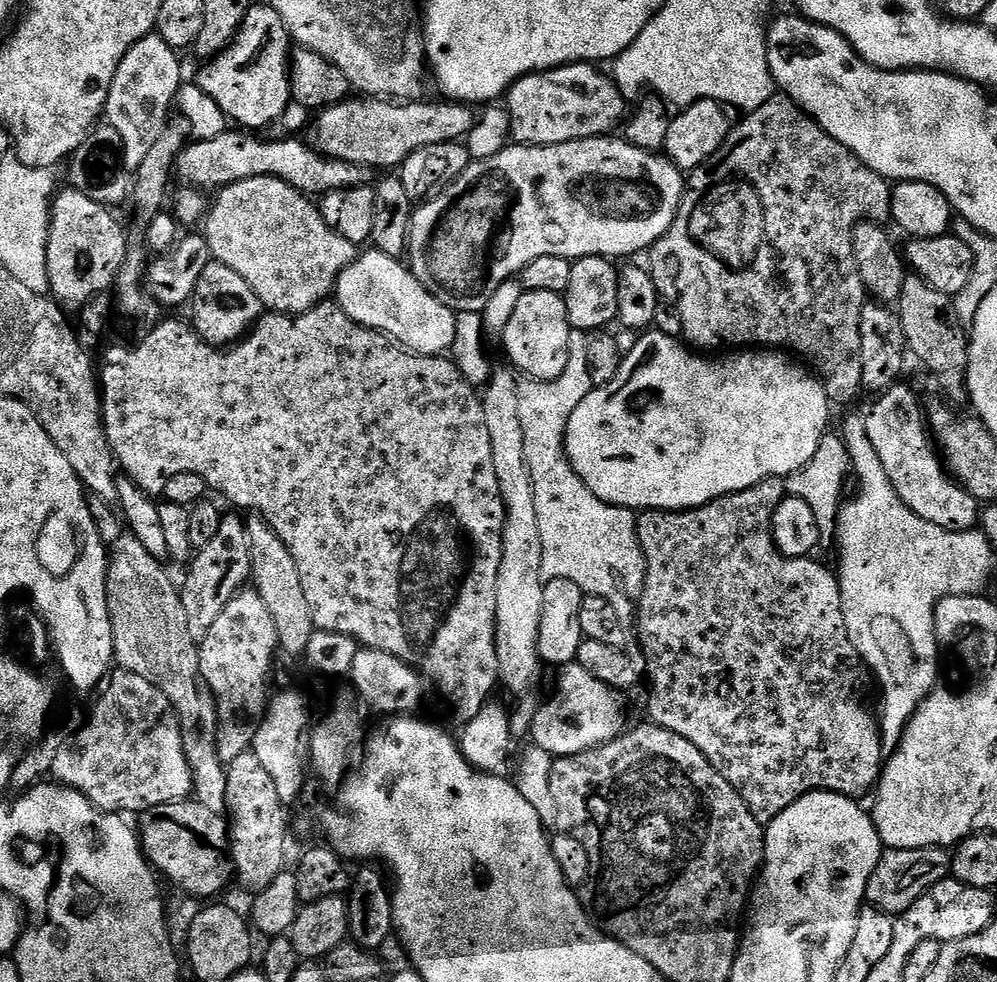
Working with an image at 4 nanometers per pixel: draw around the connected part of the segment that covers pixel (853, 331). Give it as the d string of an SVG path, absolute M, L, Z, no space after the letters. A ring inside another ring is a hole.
M774 98L758 110L747 113L743 119L740 125L736 124L731 129L718 151L704 164L698 165L690 172L686 180L684 198L680 202L680 213L674 218L668 233L650 249L652 255L650 273L656 283L659 299L670 304L680 316L683 339L693 349L704 350L700 348L720 348L723 344L740 344L736 346L759 346L764 350L783 350L810 366L811 371L824 385L828 392L828 399L833 405L848 404L851 400L862 396L862 358L860 357L862 338L858 334L858 322L866 303L864 283L856 265L852 232L861 222L884 222L891 217L892 188L885 186L886 181L883 176L877 176L874 170L870 170L870 166L866 166L850 150L846 150L842 142L830 138L830 134L826 134L826 130L822 130L822 126L807 112L797 108L787 99Z

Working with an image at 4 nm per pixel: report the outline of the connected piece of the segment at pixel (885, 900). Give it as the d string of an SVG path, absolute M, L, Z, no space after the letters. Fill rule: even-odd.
M922 846L918 850L898 850L884 848L878 858L878 866L874 866L874 874L870 874L870 882L864 891L864 899L869 905L895 918L901 916L926 890L938 886L938 882L949 879L952 871L952 858L947 848Z

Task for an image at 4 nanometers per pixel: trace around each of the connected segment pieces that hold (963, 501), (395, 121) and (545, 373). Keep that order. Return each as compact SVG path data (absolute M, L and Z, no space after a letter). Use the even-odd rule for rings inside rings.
M907 383L896 384L890 390L879 393L876 400L869 406L868 412L863 413L866 434L870 434L870 443L874 445L874 450L878 458L882 458L882 466L886 466L886 478L894 486L898 498L918 514L926 522L934 526L942 526L951 532L970 532L980 523L981 509L978 502L961 485L957 484L951 476L948 475L941 457L935 451L928 449L928 440L930 444L930 429L926 419L925 405L920 405L920 400L916 397L916 392L912 388L907 388Z
M349 98L333 108L325 108L315 117L311 125L311 147L330 160L341 160L351 164L361 164L364 168L379 170L396 170L414 154L414 150L422 150L435 144L451 144L467 137L472 128L474 112L469 105L459 102L443 102L444 104L424 104L425 102L393 102L388 98Z
M523 291L502 335L504 352L517 373L533 380L553 380L566 370L572 331L561 293Z

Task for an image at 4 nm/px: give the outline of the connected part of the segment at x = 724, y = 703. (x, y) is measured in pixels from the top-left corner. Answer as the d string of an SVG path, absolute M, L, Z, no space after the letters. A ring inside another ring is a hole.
M783 479L763 480L741 492L726 494L697 508L683 510L644 510L636 521L636 533L640 539L640 549L646 562L644 589L640 592L634 625L640 631L640 648L644 651L644 660L648 663L648 684L652 693L648 696L648 712L651 723L694 742L698 750L710 762L730 786L746 802L750 814L767 825L782 810L786 810L796 800L810 792L837 792L840 796L860 798L863 792L871 793L875 789L880 773L886 763L886 753L880 738L880 726L874 712L868 709L868 700L864 697L865 669L854 642L846 630L846 618L842 614L840 581L837 573L832 572L816 558L795 560L784 556L772 538L772 519L774 510L783 502L786 484Z

